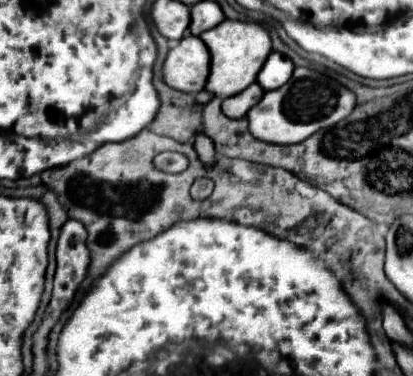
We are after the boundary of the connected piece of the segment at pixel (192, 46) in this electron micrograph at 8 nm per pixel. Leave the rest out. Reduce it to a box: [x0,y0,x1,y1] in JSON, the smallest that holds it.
[163,35,211,93]

